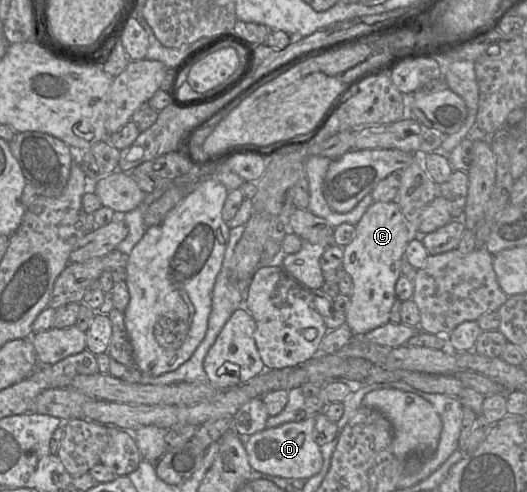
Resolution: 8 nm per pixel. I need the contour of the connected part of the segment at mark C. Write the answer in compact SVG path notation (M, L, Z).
M394 201L373 202L354 227L354 238L343 247L342 268L353 282L350 306L345 318L353 335L363 336L389 322L390 311L396 300L395 284L401 275L404 251L415 233Z

